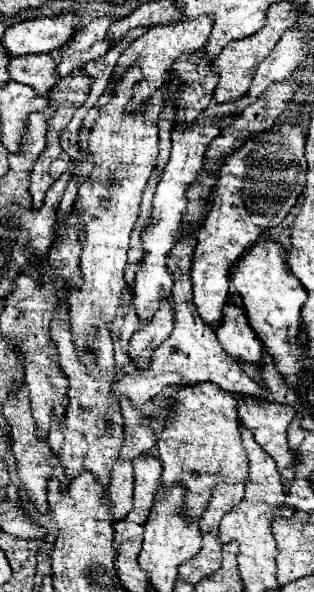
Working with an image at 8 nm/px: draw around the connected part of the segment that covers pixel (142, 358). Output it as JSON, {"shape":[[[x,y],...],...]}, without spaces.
{"shape":[[[162,300],[152,320],[140,326],[128,342],[130,346],[128,354],[134,360],[136,368],[148,368],[148,356],[152,356],[152,348],[156,348],[160,340],[166,340],[172,334],[172,328],[174,328],[172,304],[168,300]]]}

